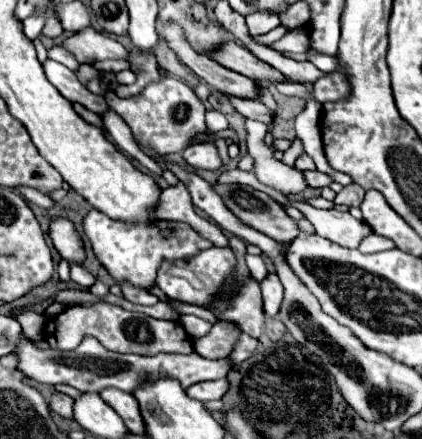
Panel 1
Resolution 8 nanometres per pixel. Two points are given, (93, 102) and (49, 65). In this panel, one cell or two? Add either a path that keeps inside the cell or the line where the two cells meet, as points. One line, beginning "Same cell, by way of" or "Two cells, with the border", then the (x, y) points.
Same cell, by way of (70, 85)

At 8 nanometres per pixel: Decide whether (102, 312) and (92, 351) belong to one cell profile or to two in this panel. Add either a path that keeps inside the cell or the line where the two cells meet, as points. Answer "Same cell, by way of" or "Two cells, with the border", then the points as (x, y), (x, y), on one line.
Two cells, with the border (51, 347), (63, 352), (72, 352), (72, 350), (79, 348), (79, 345), (86, 336), (93, 336), (112, 352), (137, 354), (140, 356), (174, 353)

